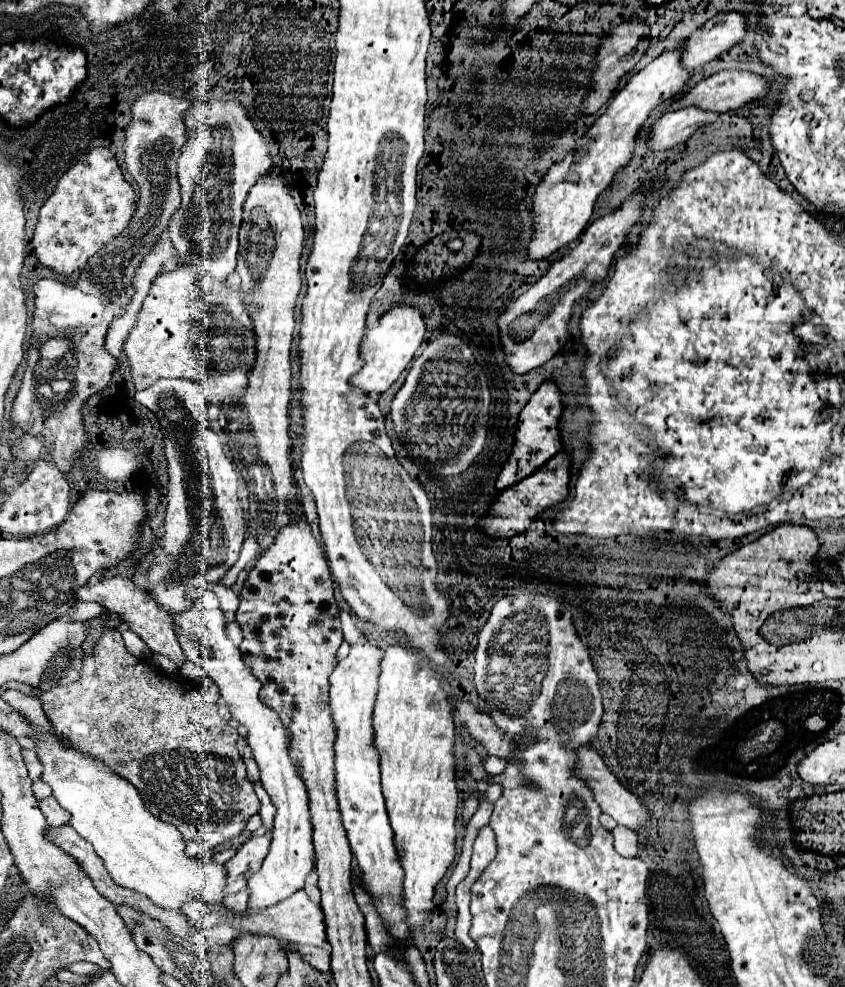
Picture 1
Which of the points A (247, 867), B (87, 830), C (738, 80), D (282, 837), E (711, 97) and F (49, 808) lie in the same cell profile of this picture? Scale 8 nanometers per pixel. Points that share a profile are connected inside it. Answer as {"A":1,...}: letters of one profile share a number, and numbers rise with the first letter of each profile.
{"A":1,"B":2,"C":3,"D":4,"E":3,"F":5}

